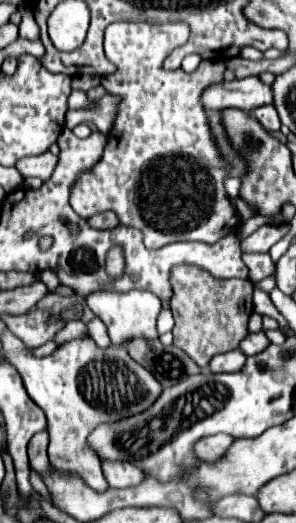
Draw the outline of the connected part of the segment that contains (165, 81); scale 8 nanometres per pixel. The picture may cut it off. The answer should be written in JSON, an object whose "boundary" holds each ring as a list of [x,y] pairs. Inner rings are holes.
{"boundary":[[[112,22],[108,28],[106,28],[106,38],[104,38],[104,52],[108,56],[108,60],[112,64],[116,64],[116,72],[110,74],[110,76],[104,76],[102,78],[102,86],[108,90],[108,94],[116,94],[116,96],[122,96],[122,102],[118,106],[118,116],[116,116],[116,122],[114,122],[114,128],[112,132],[108,134],[108,144],[106,144],[106,150],[104,150],[104,156],[100,158],[100,162],[96,166],[92,166],[90,170],[84,170],[78,174],[76,182],[72,184],[72,192],[70,192],[70,206],[74,208],[74,212],[82,218],[90,218],[92,214],[98,214],[98,212],[106,212],[106,210],[112,210],[118,214],[120,218],[120,224],[124,226],[134,226],[138,230],[142,230],[144,234],[144,246],[146,248],[162,248],[164,244],[170,244],[170,242],[182,242],[182,240],[196,240],[196,242],[206,242],[206,244],[214,244],[218,242],[220,238],[224,238],[226,234],[236,234],[238,232],[238,226],[240,226],[240,218],[236,216],[230,200],[228,200],[228,194],[224,190],[224,178],[228,176],[228,164],[222,160],[218,148],[214,146],[212,142],[212,136],[210,136],[210,130],[208,130],[208,122],[206,122],[206,112],[200,104],[200,96],[204,92],[204,88],[208,84],[214,84],[214,82],[220,82],[222,80],[222,72],[226,70],[224,63],[216,60],[202,60],[198,70],[196,72],[184,72],[184,70],[164,70],[162,68],[162,62],[164,58],[180,44],[184,44],[190,36],[190,28],[184,24],[184,22],[170,22],[170,24],[148,24],[148,22]]]}

